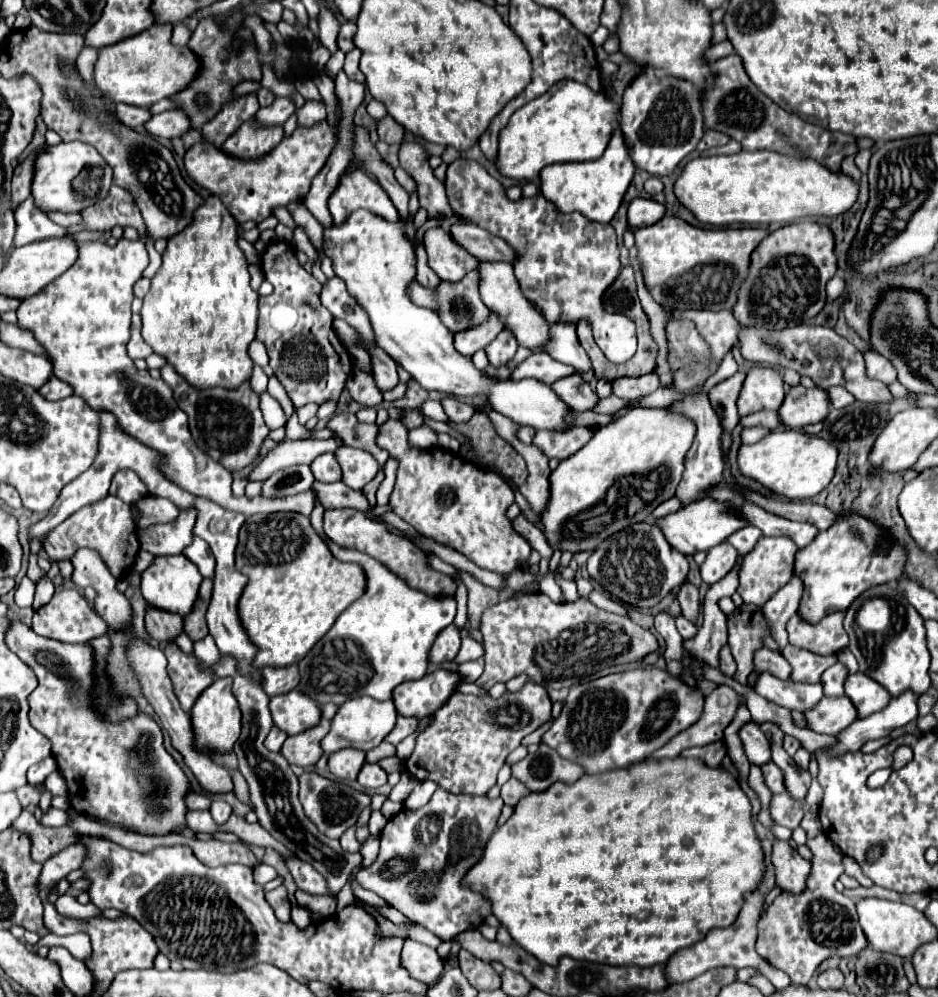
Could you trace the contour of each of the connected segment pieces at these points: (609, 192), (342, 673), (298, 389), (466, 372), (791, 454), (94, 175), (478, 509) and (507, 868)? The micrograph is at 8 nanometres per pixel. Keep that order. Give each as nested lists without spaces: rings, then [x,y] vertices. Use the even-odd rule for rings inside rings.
[[[617,127],[603,157],[599,157],[595,161],[585,161],[585,163],[559,163],[559,165],[545,167],[541,171],[539,191],[561,213],[577,211],[597,223],[609,223],[619,209],[619,203],[633,179],[633,173],[635,173],[635,165],[627,153],[623,135]]]
[[[329,541],[329,549],[337,559],[361,565],[367,585],[365,593],[337,617],[331,631],[299,661],[301,681],[297,689],[319,705],[329,701],[341,705],[347,699],[363,695],[387,701],[399,683],[421,679],[427,673],[427,653],[437,633],[453,623],[457,613],[456,600],[439,601],[411,589],[385,565],[361,551],[341,549],[333,541]]]
[[[285,241],[271,243],[261,257],[261,265],[265,279],[273,285],[273,293],[259,297],[259,327],[255,339],[267,347],[275,377],[283,383],[297,409],[307,403],[323,405],[337,401],[353,363],[347,347],[331,327],[331,313],[319,301],[321,283],[297,263],[295,249]]]
[[[355,211],[349,215],[349,219],[341,227],[333,225],[331,229],[325,229],[325,253],[333,261],[335,275],[347,283],[349,293],[369,313],[369,321],[371,321],[371,327],[375,331],[377,345],[389,357],[393,357],[397,363],[401,363],[401,367],[407,369],[411,373],[411,377],[415,381],[419,381],[419,385],[423,389],[429,389],[429,391],[433,389],[433,391],[441,391],[447,395],[453,393],[455,397],[483,395],[485,401],[491,405],[491,409],[513,419],[513,423],[517,423],[521,427],[533,427],[535,431],[541,431],[541,429],[545,429],[545,431],[569,431],[571,429],[571,425],[565,421],[565,417],[569,413],[573,413],[573,409],[569,409],[565,403],[561,403],[561,397],[555,395],[555,391],[549,385],[545,385],[537,379],[515,381],[511,377],[501,379],[501,377],[493,377],[493,375],[479,371],[473,365],[471,357],[457,355],[457,349],[453,347],[453,333],[441,323],[439,315],[425,309],[425,307],[417,307],[411,303],[411,299],[407,297],[407,283],[415,279],[415,253],[413,253],[409,239],[403,237],[399,223],[389,223],[383,217],[373,215],[369,211]]]
[[[781,429],[771,431],[759,443],[741,445],[737,451],[737,465],[743,477],[753,479],[769,491],[783,495],[791,501],[801,501],[821,493],[829,485],[837,465],[837,449],[815,435],[807,435],[803,431],[793,429]]]
[[[69,141],[49,147],[37,157],[33,165],[33,183],[31,183],[31,197],[37,203],[37,209],[45,211],[47,215],[53,211],[61,213],[81,213],[85,207],[99,203],[105,199],[111,187],[113,171],[103,161],[103,157],[89,145],[81,141]]]
[[[389,419],[379,427],[377,445],[399,459],[397,481],[389,505],[423,537],[437,539],[437,543],[449,543],[449,547],[457,547],[461,555],[469,555],[477,567],[481,565],[487,571],[497,571],[501,575],[521,567],[529,559],[531,545],[505,517],[505,509],[515,501],[515,495],[499,475],[479,469],[443,449],[407,449],[407,429],[395,419]]]
[[[675,757],[649,759],[633,767],[605,771],[601,775],[583,775],[573,785],[553,783],[553,787],[549,787],[547,791],[529,793],[517,803],[513,817],[491,835],[481,861],[473,867],[473,871],[467,873],[465,883],[491,899],[493,913],[497,915],[501,925],[505,925],[511,937],[541,963],[557,965],[559,959],[567,955],[579,961],[651,967],[657,963],[667,963],[669,955],[675,955],[679,949],[691,947],[693,943],[705,939],[709,929],[733,925],[745,903],[745,895],[757,891],[763,883],[765,869],[765,853],[755,833],[751,803],[745,791],[739,787],[737,779],[723,767],[705,767],[701,759]]]

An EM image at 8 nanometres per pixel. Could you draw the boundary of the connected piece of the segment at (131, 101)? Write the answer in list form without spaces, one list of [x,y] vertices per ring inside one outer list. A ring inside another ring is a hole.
[[[153,25],[135,37],[99,49],[99,59],[95,63],[99,89],[115,103],[137,107],[151,107],[157,101],[187,89],[189,83],[193,83],[193,77],[199,75],[199,59],[189,47],[177,47],[171,43],[172,30],[172,25]]]

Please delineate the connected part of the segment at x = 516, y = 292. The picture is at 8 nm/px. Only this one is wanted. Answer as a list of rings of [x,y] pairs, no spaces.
[[[479,261],[479,271],[481,271],[481,299],[483,303],[495,311],[503,321],[505,327],[511,329],[511,333],[515,335],[515,339],[519,341],[519,345],[529,347],[531,351],[539,353],[541,345],[547,341],[547,331],[549,325],[541,319],[541,315],[533,309],[533,305],[525,299],[525,295],[521,295],[521,289],[517,287],[517,277],[513,275],[513,265],[509,263],[489,263],[489,261]]]

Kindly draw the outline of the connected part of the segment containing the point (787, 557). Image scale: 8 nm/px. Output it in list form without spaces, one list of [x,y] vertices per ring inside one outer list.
[[[761,537],[757,547],[743,557],[743,565],[739,571],[739,589],[737,593],[743,597],[743,603],[753,603],[763,607],[773,593],[777,593],[789,579],[793,577],[793,559],[797,553],[797,545],[789,537]]]

